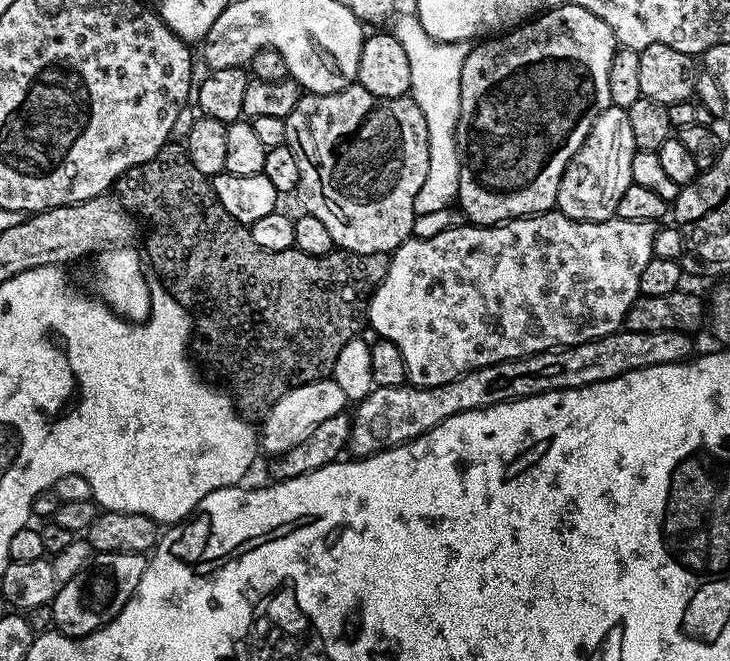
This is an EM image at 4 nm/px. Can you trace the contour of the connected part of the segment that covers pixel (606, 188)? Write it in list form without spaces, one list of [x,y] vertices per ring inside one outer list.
[[[609,106],[598,114],[586,142],[574,154],[558,186],[556,208],[571,220],[611,220],[616,216],[618,201],[632,184],[630,162],[637,151],[634,133],[630,131],[627,108]]]

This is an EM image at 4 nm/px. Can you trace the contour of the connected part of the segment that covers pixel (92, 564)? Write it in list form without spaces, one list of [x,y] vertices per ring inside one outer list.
[[[98,552],[74,578],[59,585],[50,605],[55,631],[63,636],[89,636],[120,613],[142,582],[145,557],[138,552]]]

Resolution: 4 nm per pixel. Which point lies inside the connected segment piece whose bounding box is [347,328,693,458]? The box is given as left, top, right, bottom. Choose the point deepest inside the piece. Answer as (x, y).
(387, 417)

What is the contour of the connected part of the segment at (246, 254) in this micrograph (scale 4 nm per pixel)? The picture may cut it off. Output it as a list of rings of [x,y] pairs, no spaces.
[[[169,142],[158,150],[158,154],[154,154],[154,158],[150,158],[144,164],[136,164],[130,170],[123,172],[116,179],[114,195],[127,212],[135,214],[141,221],[143,221],[142,219],[149,220],[156,227],[148,236],[147,263],[148,260],[152,263],[153,270],[160,275],[157,276],[159,283],[163,284],[166,291],[179,302],[181,309],[188,313],[191,327],[194,329],[190,344],[195,355],[197,352],[202,359],[210,362],[211,366],[218,370],[217,375],[221,379],[226,376],[236,376],[236,390],[244,392],[243,415],[263,417],[264,413],[269,412],[274,406],[274,402],[278,402],[278,398],[285,396],[290,389],[331,377],[332,367],[338,358],[338,350],[342,350],[342,346],[346,346],[346,342],[357,339],[363,333],[360,331],[366,328],[368,297],[372,295],[372,289],[382,282],[382,278],[386,278],[389,253],[362,254],[361,252],[333,250],[324,256],[311,256],[295,246],[286,250],[262,250],[262,246],[258,246],[258,242],[254,242],[251,227],[239,224],[216,201],[215,196],[212,195],[209,177],[198,174],[198,170],[194,170],[194,166],[188,160],[188,153],[183,143]]]

